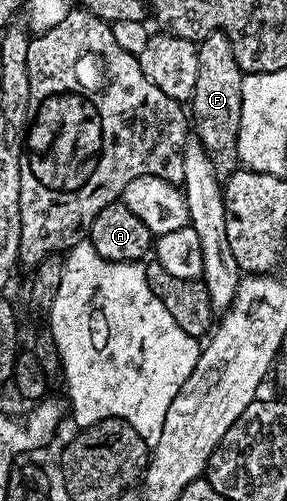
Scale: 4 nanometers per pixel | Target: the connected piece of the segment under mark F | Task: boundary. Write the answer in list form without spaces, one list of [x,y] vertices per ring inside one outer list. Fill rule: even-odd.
[[[222,32],[206,35],[198,43],[198,83],[190,102],[190,117],[194,122],[194,136],[202,143],[216,176],[227,179],[241,168],[238,155],[238,131],[242,123],[242,83],[244,72],[234,59],[234,47]]]

